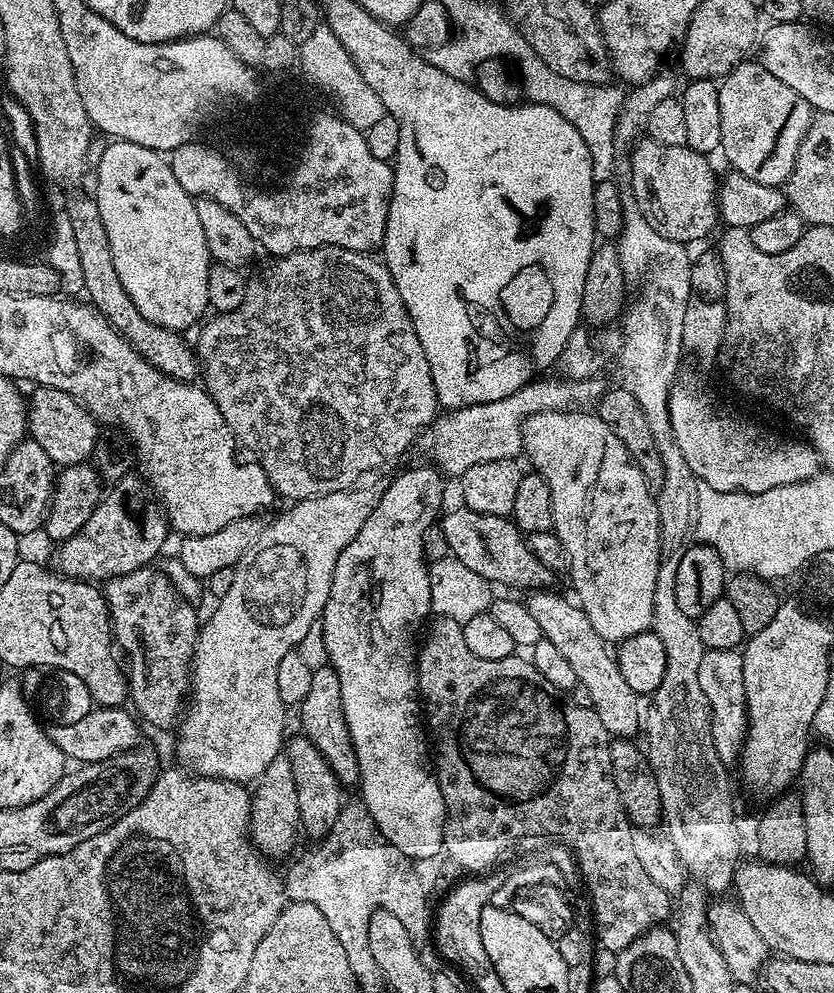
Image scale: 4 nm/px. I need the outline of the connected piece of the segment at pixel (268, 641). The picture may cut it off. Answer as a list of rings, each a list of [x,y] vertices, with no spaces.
[[[360,487],[295,501],[269,528],[268,525],[261,527],[254,546],[236,563],[234,583],[227,594],[215,601],[212,617],[203,621],[196,640],[196,655],[192,657],[190,699],[178,724],[180,741],[176,744],[179,763],[189,773],[247,785],[248,780],[259,781],[266,766],[281,755],[286,744],[286,706],[282,698],[278,698],[278,662],[294,651],[306,638],[310,626],[323,617],[326,598],[330,598],[330,582],[334,582],[334,566],[338,566],[338,554],[354,542],[376,505],[377,497]]]

